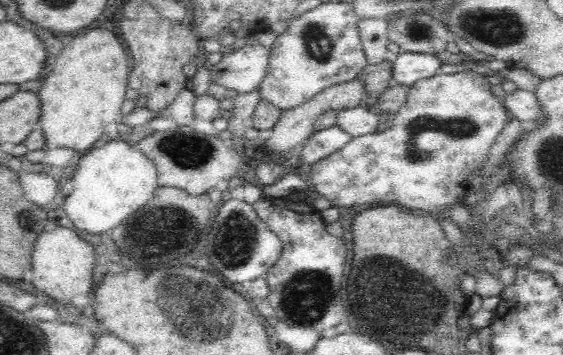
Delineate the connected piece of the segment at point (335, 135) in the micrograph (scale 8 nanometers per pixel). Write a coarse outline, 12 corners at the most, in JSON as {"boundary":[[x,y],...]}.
{"boundary":[[337,125],[303,141],[299,159],[312,166],[352,136]]}

